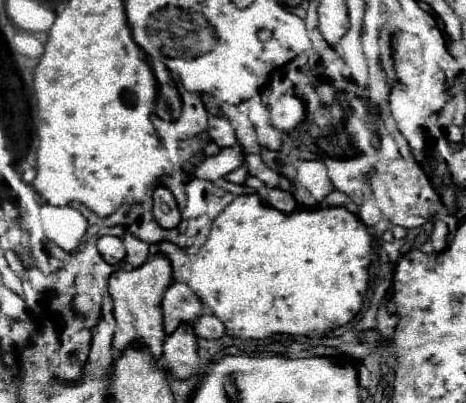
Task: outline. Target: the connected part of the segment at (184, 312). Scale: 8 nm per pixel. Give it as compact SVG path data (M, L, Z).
M172 281L162 299L164 313L164 329L172 333L182 323L192 323L198 315L202 315L204 305L198 295L184 281Z

